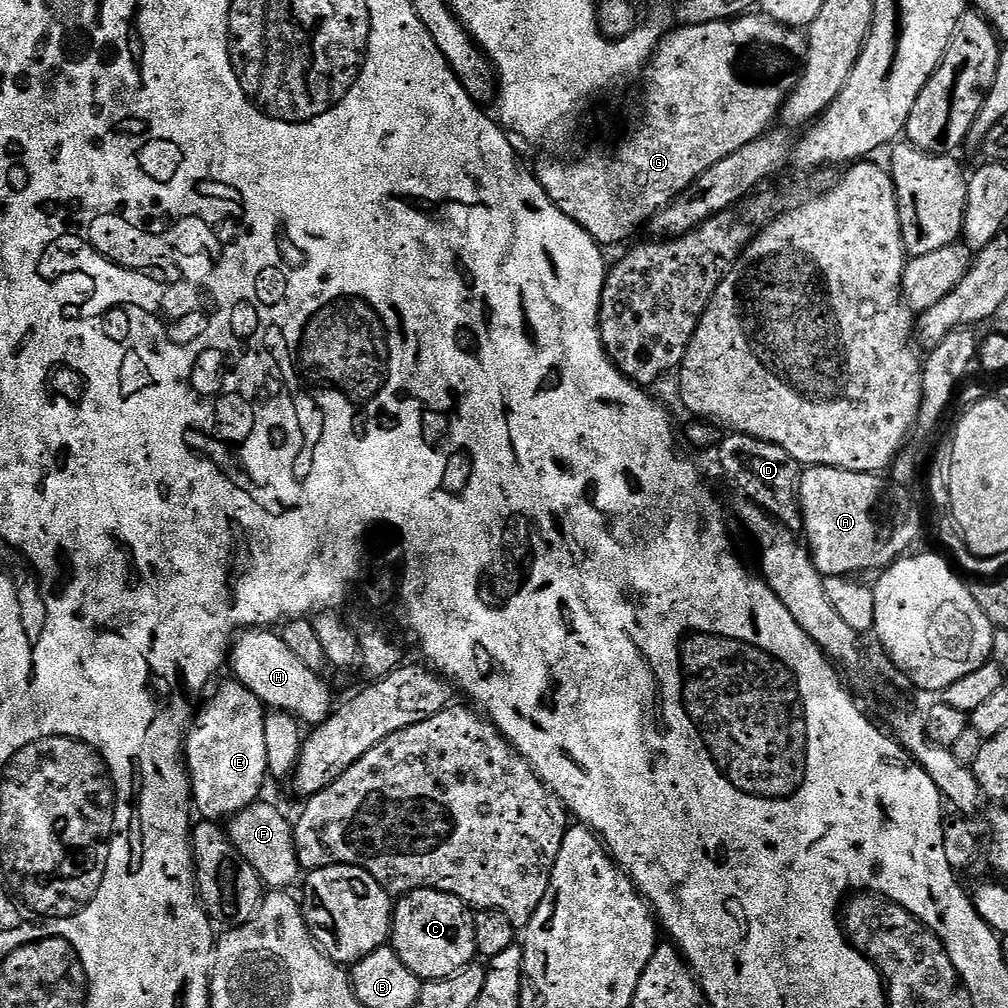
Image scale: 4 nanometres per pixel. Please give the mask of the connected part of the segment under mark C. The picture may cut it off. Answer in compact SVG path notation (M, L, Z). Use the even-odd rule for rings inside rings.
M433 888L403 893L392 910L390 947L421 982L450 978L477 959L473 909L458 897Z

